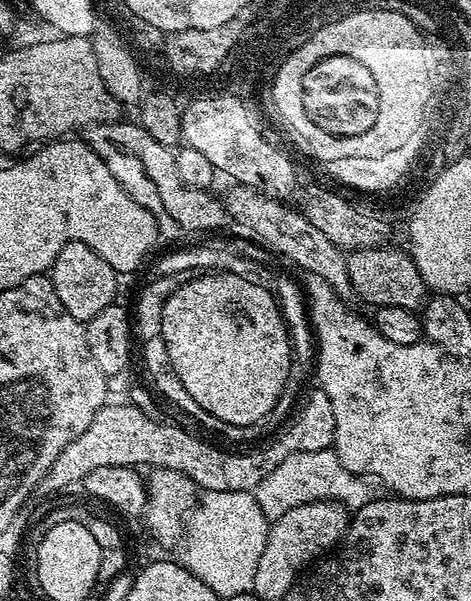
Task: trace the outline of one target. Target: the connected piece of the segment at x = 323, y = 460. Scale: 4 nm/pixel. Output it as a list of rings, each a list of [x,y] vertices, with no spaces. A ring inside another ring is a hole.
[[[327,448],[290,454],[290,458],[285,458],[280,465],[274,466],[274,470],[270,470],[270,474],[266,474],[262,482],[258,482],[254,493],[258,505],[262,508],[262,514],[267,516],[269,521],[274,521],[282,518],[286,510],[294,510],[294,506],[319,500],[334,500],[337,504],[343,504],[348,510],[361,508],[374,498],[371,486],[373,487],[365,477],[346,470],[346,466],[338,462],[336,453]]]

